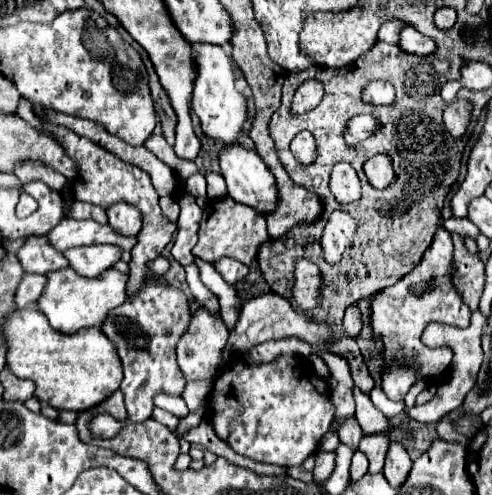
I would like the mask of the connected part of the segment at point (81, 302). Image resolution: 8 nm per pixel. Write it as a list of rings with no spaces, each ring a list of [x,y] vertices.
[[[71,268],[47,272],[45,276],[47,276],[47,284],[37,300],[37,306],[47,316],[51,328],[63,334],[73,334],[81,328],[101,324],[107,310],[123,304],[125,284],[129,278],[127,274],[121,274],[119,270],[105,270],[97,278],[85,278],[85,276],[75,274]]]

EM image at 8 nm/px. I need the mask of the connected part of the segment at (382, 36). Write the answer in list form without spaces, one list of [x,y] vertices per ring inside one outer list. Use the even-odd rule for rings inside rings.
[[[402,20],[386,22],[378,31],[378,40],[397,46],[399,42],[399,30],[405,25],[407,25],[407,23]]]

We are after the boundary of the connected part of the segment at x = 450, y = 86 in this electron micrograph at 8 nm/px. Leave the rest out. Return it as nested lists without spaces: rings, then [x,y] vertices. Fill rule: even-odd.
[[[448,81],[445,86],[443,86],[443,90],[441,90],[441,98],[445,100],[445,102],[453,102],[455,98],[457,98],[457,92],[461,88],[460,81]]]

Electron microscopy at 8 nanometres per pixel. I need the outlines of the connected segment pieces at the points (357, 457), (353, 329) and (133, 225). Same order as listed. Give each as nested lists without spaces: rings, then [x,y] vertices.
[[[355,452],[353,454],[353,462],[351,462],[351,472],[367,472],[369,468],[369,460],[363,452]]]
[[[353,308],[345,310],[345,330],[349,336],[357,336],[361,330],[361,320],[359,316],[353,316]]]
[[[115,204],[107,210],[109,226],[123,234],[123,236],[137,236],[141,228],[141,214],[137,208],[131,208],[129,204]]]

